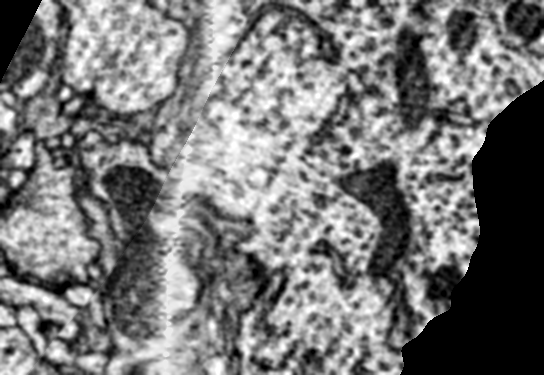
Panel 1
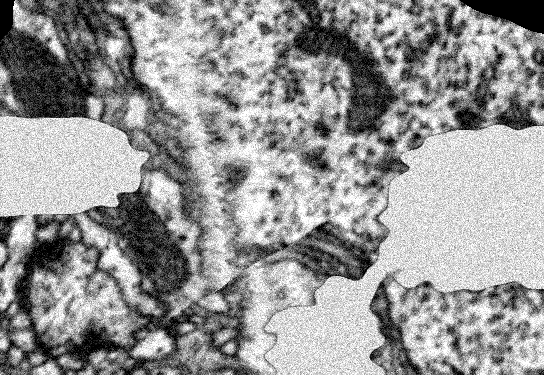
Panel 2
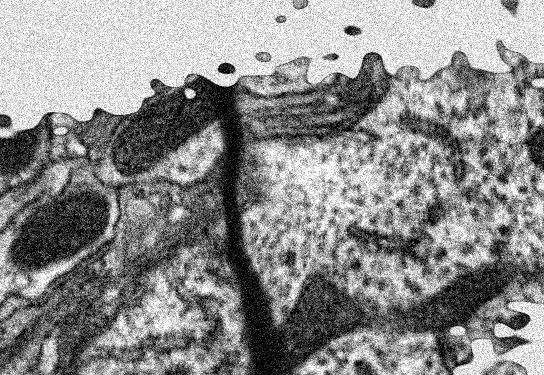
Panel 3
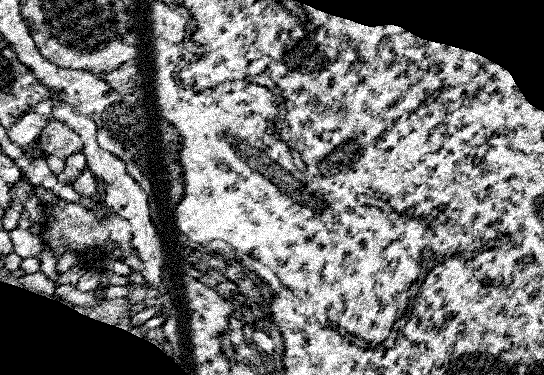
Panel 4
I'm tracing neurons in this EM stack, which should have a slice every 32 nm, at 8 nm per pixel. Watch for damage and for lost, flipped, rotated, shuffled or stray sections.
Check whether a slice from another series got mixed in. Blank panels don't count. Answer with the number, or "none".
none

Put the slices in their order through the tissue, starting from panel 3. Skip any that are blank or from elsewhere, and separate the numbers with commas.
3, 1, 2, 4

